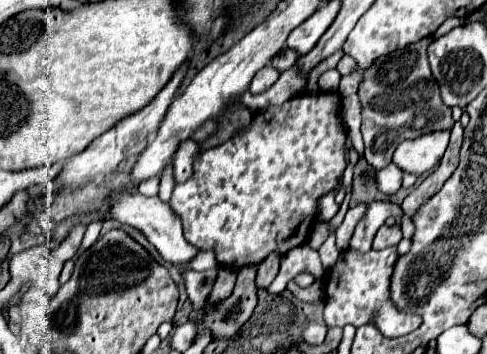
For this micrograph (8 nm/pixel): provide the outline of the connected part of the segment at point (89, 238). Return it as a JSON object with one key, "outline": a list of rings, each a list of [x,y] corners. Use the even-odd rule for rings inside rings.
{"outline":[[[93,221],[93,223],[87,227],[85,235],[83,235],[83,243],[81,243],[81,247],[79,247],[79,251],[77,251],[75,257],[79,257],[83,251],[87,251],[87,249],[97,241],[99,231],[101,231],[101,221]]]}

